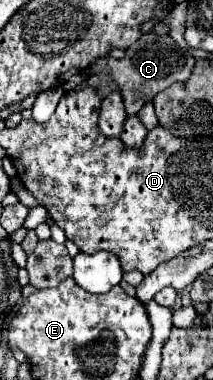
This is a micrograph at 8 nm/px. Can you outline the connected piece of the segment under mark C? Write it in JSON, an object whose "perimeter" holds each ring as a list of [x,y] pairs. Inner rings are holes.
{"perimeter":[[[148,33],[142,35],[140,41],[136,41],[132,47],[128,47],[124,59],[114,59],[114,57],[98,59],[92,65],[92,73],[96,75],[100,71],[108,71],[124,95],[124,105],[128,115],[136,115],[144,103],[152,101],[156,93],[164,91],[176,81],[186,81],[192,75],[194,63],[196,59],[188,51],[180,49],[172,37],[158,37],[154,33]]]}

